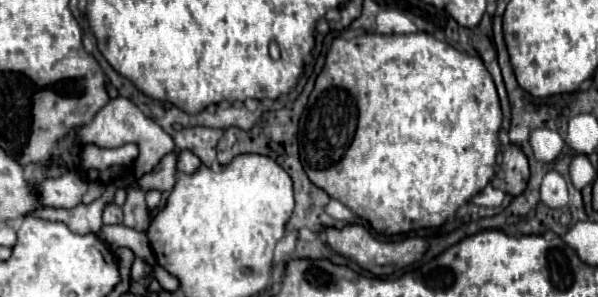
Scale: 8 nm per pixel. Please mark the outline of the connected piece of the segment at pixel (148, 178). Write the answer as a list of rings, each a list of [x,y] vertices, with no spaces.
[[[178,150],[168,152],[168,154],[160,160],[158,168],[154,168],[154,172],[150,172],[150,174],[138,178],[140,186],[142,186],[144,190],[152,190],[152,188],[156,188],[156,190],[160,190],[160,192],[172,190],[174,184],[176,184],[176,174],[178,174],[176,162],[178,162]]]

